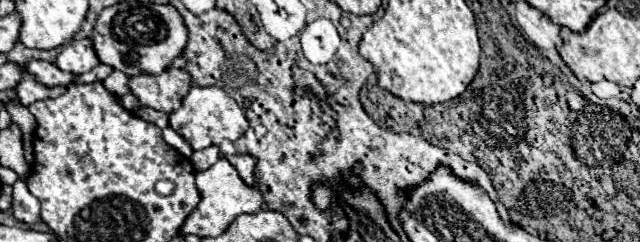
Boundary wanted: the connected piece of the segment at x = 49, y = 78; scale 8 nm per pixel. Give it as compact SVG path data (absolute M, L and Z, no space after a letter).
M30 61L26 65L28 73L42 85L46 87L56 87L56 85L70 85L76 75L68 75L66 71L60 71L54 63L50 61Z

